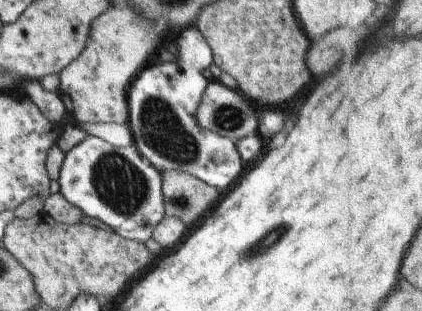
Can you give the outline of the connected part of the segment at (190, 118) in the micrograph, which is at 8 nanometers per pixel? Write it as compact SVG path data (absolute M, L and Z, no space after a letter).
M195 26L178 36L177 62L148 65L128 89L128 123L134 147L159 173L177 170L195 176L219 192L229 188L243 166L236 144L229 138L200 128L195 112L201 103L208 81L201 73L214 62L212 51Z

